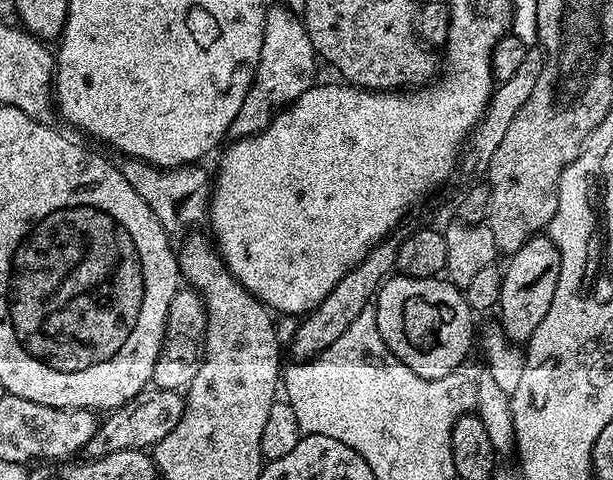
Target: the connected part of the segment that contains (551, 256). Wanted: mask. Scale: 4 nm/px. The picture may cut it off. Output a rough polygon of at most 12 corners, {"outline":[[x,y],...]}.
{"outline":[[532,236],[501,274],[499,327],[521,346],[551,310],[561,255]]}

